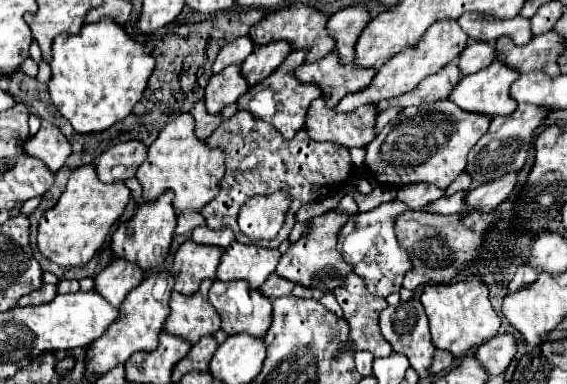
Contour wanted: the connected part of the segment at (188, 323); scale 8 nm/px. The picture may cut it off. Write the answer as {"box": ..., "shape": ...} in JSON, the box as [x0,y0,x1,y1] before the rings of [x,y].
{"box":[164,282,220,344],"shape":[[[202,282],[200,290],[188,298],[180,292],[172,292],[170,316],[164,324],[164,332],[196,344],[202,336],[214,334],[220,328],[220,316],[208,304],[208,290],[212,282]]]}

